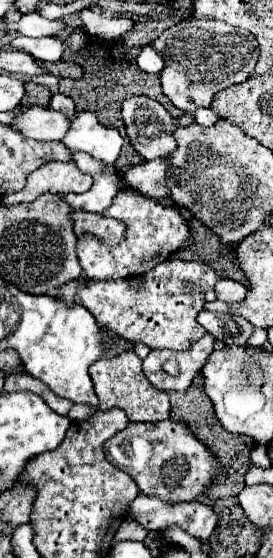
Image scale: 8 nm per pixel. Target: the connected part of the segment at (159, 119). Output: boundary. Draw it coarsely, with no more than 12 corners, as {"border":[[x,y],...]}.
{"border":[[145,94],[127,96],[121,118],[133,148],[163,158],[175,124],[193,116],[171,114]]}

